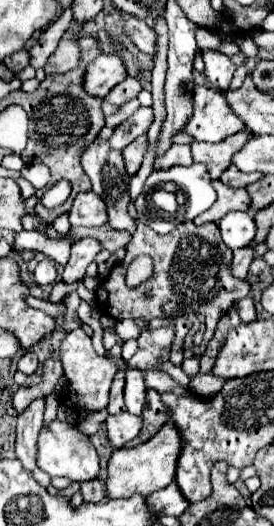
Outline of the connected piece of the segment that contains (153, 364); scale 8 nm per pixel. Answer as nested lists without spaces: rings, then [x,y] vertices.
[[[175,324],[165,326],[165,328],[157,328],[157,330],[145,330],[137,340],[139,350],[127,362],[129,368],[137,368],[141,372],[161,370],[161,372],[169,374],[173,380],[177,380],[181,386],[187,388],[189,386],[189,376],[183,372],[181,366],[175,366],[169,360],[173,336],[175,336]]]

